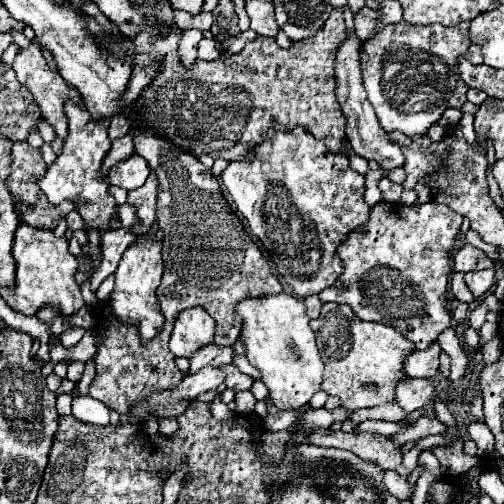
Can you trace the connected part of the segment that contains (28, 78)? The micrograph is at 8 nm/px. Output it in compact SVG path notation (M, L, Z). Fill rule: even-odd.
M32 41L32 45L28 49L22 49L20 55L16 55L16 61L12 65L12 69L16 71L16 77L22 85L26 85L30 89L30 93L34 95L36 103L40 105L40 111L42 111L42 117L54 127L56 135L60 139L66 139L66 133L68 133L68 119L66 119L66 113L64 113L64 103L68 99L72 99L76 105L84 105L82 103L82 97L78 91L74 91L72 87L68 87L64 83L64 79L58 75L58 71L52 71L40 51L40 47L36 45L36 41Z

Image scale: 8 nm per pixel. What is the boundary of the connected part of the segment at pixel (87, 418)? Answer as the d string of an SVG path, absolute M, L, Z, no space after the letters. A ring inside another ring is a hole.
M90 395L72 399L72 415L84 423L94 423L102 427L110 425L110 409Z

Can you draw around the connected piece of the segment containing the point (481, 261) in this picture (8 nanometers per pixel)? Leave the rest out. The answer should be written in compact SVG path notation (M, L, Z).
M470 243L462 245L462 249L454 255L454 271L468 273L468 271L480 271L480 269L493 269L494 267L496 263L490 261L486 253L472 247Z

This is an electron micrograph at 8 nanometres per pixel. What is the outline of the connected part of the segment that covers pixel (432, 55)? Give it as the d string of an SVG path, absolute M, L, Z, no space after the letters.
M400 21L396 25L382 25L376 37L362 45L362 73L364 87L368 91L368 101L372 103L378 121L384 131L400 131L412 139L424 137L428 129L438 123L444 109L448 107L448 99L456 85L456 61L468 49L468 29L466 25L444 27L444 25L412 25Z

